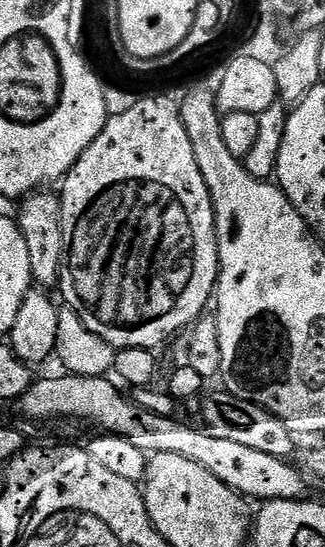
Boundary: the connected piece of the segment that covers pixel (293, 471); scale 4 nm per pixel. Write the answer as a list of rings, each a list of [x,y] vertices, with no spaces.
[[[62,373],[59,379],[31,382],[22,398],[17,400],[16,407],[30,419],[79,419],[82,423],[95,423],[99,432],[123,435],[141,451],[176,453],[176,457],[188,457],[188,461],[196,461],[196,465],[208,469],[212,477],[224,481],[224,485],[250,501],[292,501],[305,496],[307,476],[301,470],[298,472],[296,468],[289,467],[291,464],[287,460],[260,453],[260,449],[248,449],[248,445],[239,445],[236,441],[212,437],[205,429],[197,431],[196,428],[181,423],[178,417],[158,416],[142,408],[140,404],[131,402],[127,396],[126,400],[118,392],[119,384],[109,383],[110,381],[100,375],[80,377]]]

